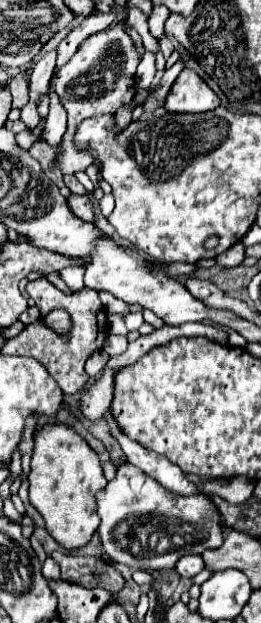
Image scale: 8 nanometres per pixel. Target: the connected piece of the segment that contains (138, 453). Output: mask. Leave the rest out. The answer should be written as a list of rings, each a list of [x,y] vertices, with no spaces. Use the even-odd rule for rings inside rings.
[[[106,412],[106,420],[108,420],[108,426],[110,426],[110,432],[112,436],[116,436],[116,440],[120,442],[124,454],[126,454],[126,460],[134,466],[138,466],[142,472],[146,472],[150,478],[158,480],[166,490],[174,492],[174,494],[182,494],[182,496],[190,496],[190,494],[202,494],[198,490],[198,484],[190,482],[186,478],[186,474],[172,462],[168,462],[168,458],[162,458],[158,456],[156,452],[144,448],[142,444],[130,440],[128,436],[124,436],[116,422],[112,420],[110,412]]]

